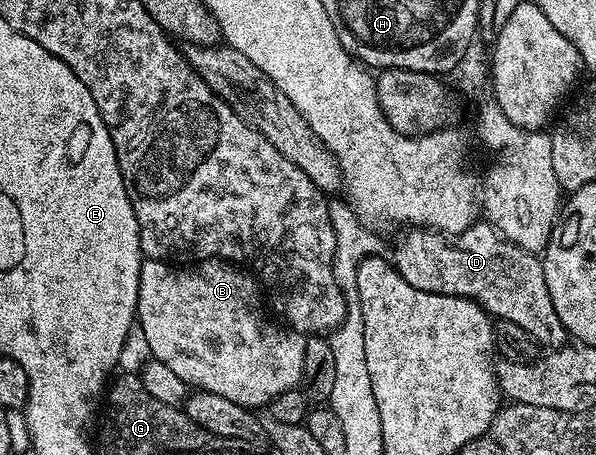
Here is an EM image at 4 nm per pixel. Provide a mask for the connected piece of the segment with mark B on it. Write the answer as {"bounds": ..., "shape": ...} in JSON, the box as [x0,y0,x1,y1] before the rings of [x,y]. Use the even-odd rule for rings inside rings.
{"bounds":[136,259,306,409],"shape":[[[145,259],[142,262],[141,272],[139,273],[136,322],[147,337],[147,345],[151,345],[152,358],[157,359],[163,365],[168,365],[190,388],[219,393],[219,397],[227,397],[227,401],[235,401],[235,405],[243,405],[250,409],[264,408],[275,397],[279,397],[279,393],[294,390],[301,383],[301,374],[303,373],[303,349],[305,348],[306,336],[293,330],[288,325],[282,325],[276,318],[273,318],[274,320],[268,319],[265,316],[264,306],[266,307],[266,304],[263,302],[263,291],[258,280],[248,270],[226,260],[203,259],[194,262],[192,265],[174,265],[172,262],[163,259]]]}

